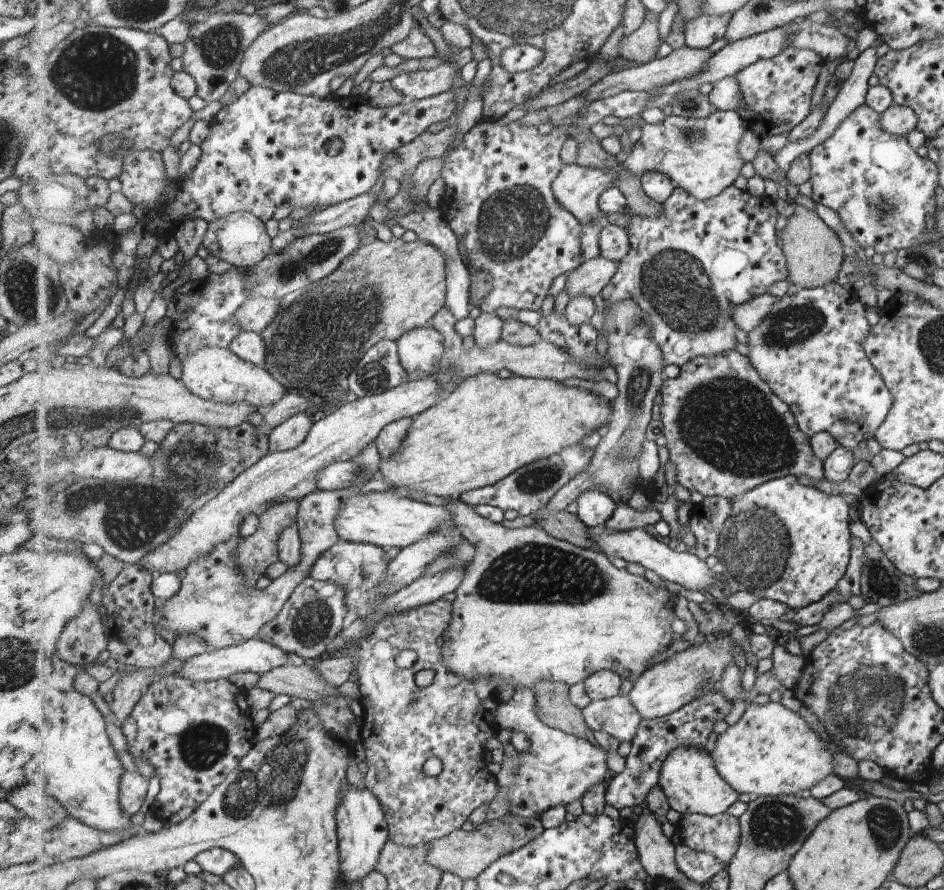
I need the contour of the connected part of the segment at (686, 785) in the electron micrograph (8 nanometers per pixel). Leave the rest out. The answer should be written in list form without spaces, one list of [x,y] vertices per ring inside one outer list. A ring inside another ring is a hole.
[[[699,746],[675,748],[663,762],[659,782],[669,806],[681,815],[689,813],[709,816],[725,814],[739,800],[740,792],[721,776],[712,754]]]

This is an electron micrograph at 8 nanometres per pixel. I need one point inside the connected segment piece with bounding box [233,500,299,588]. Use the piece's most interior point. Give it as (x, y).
(254, 554)

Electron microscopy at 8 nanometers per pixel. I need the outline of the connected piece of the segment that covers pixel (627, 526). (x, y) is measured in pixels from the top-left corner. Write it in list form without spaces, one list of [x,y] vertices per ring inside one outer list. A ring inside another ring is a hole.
[[[629,504],[618,505],[615,514],[606,522],[607,528],[613,532],[631,532],[631,530],[643,529],[651,523],[661,520],[661,514],[653,504],[647,504],[649,511],[639,511]]]

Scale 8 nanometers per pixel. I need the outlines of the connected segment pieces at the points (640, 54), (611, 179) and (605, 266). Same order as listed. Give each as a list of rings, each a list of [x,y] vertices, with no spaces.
[[[647,14],[637,30],[621,38],[618,45],[619,55],[639,65],[654,61],[662,43],[661,38],[657,38],[658,36],[659,16]]]
[[[571,163],[564,165],[551,188],[557,200],[560,200],[582,224],[593,222],[605,228],[609,222],[601,213],[599,199],[607,188],[615,185],[617,178],[617,172],[611,170]]]
[[[603,255],[585,261],[577,271],[569,274],[565,286],[571,298],[575,296],[599,296],[617,274],[620,262],[607,260]]]

